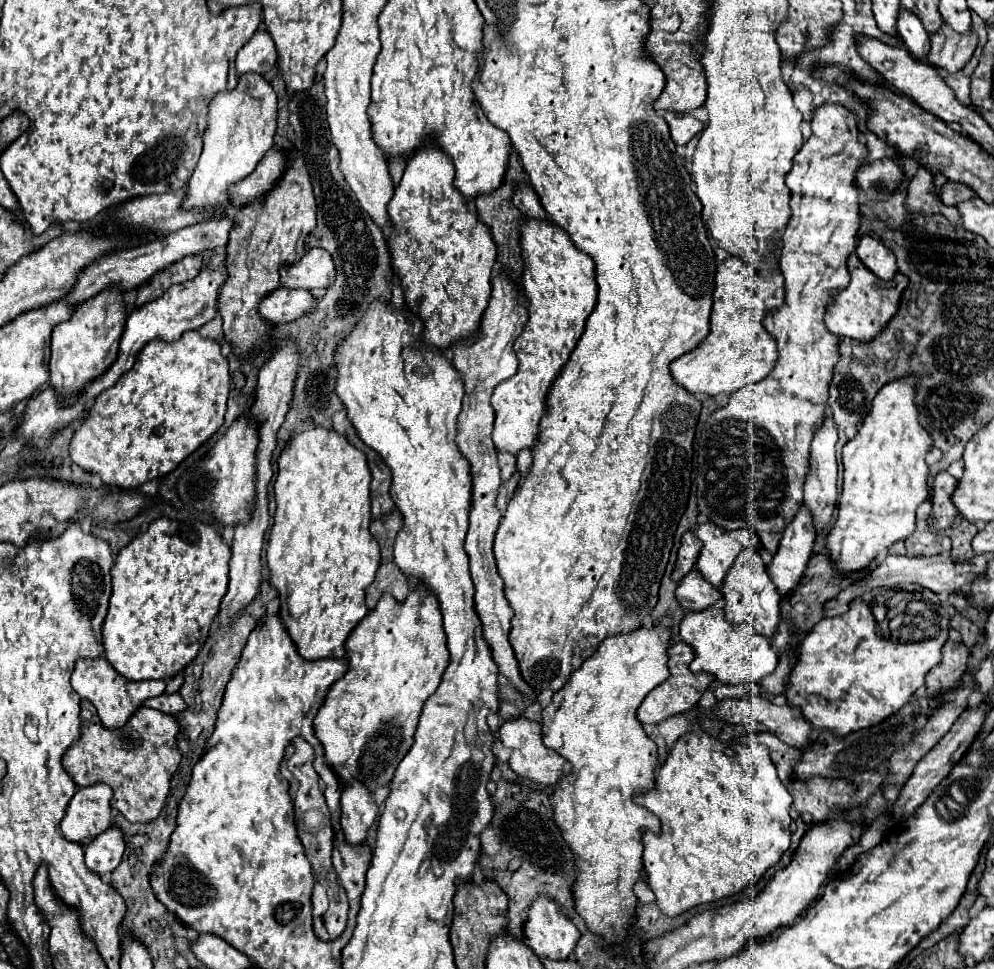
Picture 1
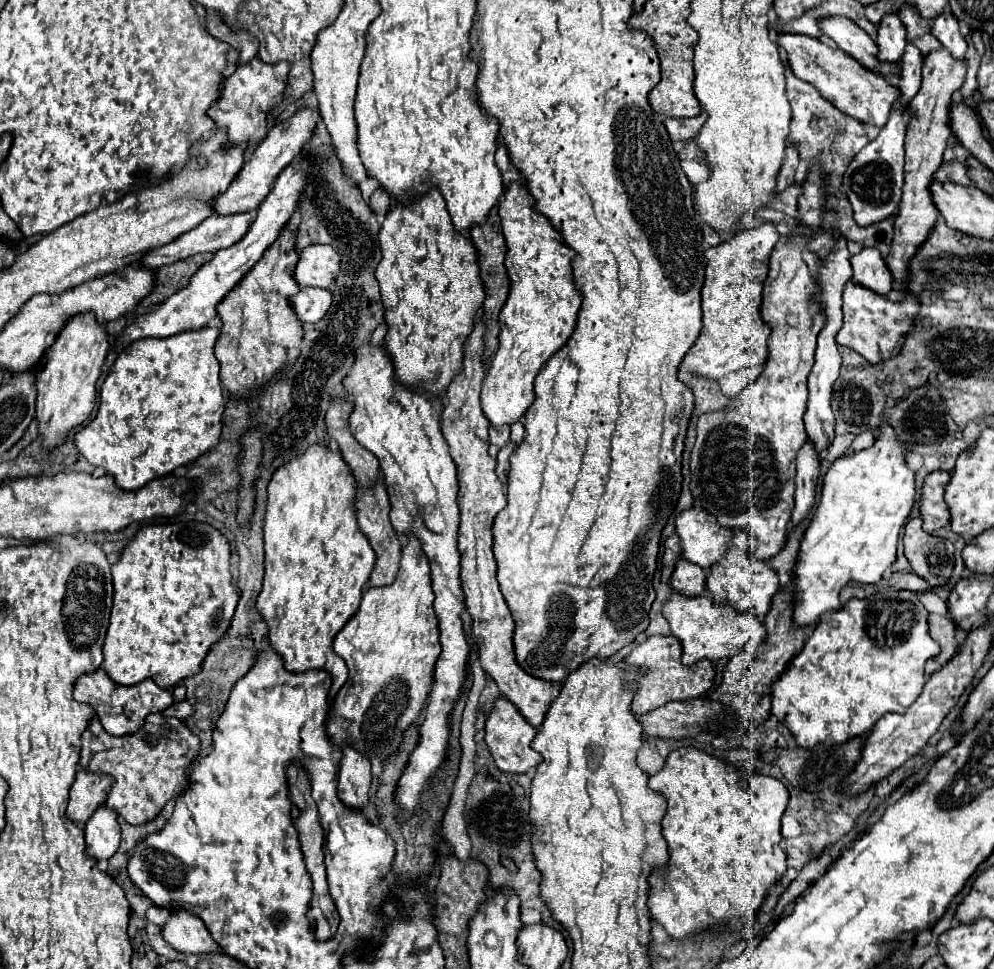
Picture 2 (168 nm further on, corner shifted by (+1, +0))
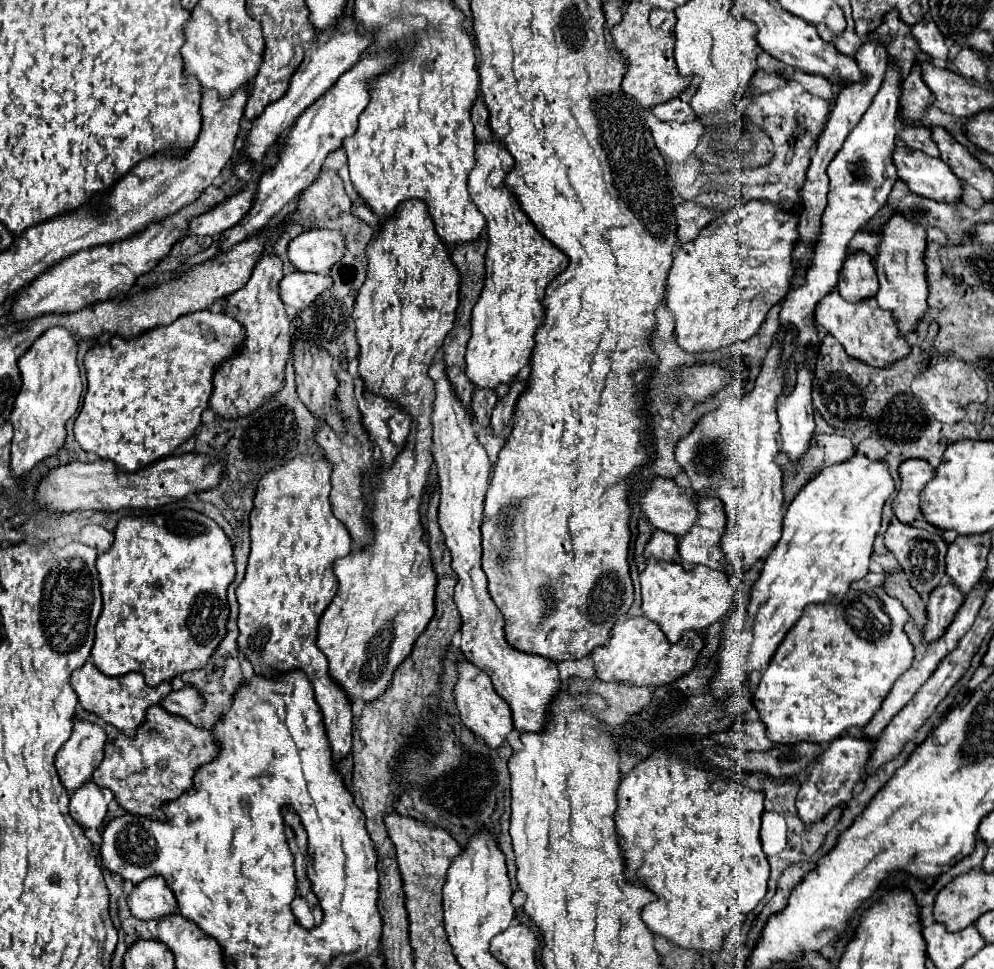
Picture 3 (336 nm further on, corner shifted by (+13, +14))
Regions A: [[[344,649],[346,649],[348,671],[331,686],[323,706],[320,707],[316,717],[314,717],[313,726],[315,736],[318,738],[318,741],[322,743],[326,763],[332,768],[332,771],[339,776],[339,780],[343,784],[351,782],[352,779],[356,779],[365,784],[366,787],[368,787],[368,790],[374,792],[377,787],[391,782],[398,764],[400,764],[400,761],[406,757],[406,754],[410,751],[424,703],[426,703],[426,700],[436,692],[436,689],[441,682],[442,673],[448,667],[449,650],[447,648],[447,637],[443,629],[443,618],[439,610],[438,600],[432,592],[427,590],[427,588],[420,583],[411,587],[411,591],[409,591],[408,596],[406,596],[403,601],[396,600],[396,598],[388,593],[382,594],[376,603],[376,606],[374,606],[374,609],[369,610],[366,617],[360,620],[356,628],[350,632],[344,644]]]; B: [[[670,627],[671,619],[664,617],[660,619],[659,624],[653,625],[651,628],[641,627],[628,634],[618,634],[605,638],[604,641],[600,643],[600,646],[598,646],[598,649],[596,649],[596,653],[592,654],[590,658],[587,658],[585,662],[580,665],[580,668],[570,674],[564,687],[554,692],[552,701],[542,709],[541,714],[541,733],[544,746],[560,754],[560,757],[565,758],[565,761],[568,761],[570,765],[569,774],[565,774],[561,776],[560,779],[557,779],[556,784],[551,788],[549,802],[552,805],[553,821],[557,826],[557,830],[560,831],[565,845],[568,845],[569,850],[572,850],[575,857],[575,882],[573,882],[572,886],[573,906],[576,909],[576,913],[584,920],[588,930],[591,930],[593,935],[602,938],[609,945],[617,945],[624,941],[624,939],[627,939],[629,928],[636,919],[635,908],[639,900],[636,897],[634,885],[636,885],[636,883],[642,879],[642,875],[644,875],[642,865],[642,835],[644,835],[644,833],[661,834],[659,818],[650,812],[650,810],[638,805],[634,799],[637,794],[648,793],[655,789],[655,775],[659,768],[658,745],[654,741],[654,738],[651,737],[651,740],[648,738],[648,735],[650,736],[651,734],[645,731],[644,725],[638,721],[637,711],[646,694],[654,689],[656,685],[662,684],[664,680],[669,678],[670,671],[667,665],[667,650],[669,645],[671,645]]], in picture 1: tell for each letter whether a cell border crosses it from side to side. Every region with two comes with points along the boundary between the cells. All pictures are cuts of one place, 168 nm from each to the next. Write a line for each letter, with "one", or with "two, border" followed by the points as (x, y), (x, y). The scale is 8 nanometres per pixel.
A: one
B: one

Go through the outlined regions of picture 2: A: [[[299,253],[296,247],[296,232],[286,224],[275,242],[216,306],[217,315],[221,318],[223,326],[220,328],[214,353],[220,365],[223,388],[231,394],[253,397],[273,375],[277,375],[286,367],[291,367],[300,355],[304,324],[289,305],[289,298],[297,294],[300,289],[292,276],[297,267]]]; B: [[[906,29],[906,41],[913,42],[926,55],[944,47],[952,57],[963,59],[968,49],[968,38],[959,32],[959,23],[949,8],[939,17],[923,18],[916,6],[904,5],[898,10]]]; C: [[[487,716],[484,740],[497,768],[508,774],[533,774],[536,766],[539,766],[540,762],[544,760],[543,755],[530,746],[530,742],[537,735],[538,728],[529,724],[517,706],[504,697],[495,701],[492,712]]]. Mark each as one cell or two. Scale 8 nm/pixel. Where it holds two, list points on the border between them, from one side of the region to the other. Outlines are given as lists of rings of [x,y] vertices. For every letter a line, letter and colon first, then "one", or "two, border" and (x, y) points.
A: one
B: two, border (932, 19), (930, 31), (942, 46)
C: one

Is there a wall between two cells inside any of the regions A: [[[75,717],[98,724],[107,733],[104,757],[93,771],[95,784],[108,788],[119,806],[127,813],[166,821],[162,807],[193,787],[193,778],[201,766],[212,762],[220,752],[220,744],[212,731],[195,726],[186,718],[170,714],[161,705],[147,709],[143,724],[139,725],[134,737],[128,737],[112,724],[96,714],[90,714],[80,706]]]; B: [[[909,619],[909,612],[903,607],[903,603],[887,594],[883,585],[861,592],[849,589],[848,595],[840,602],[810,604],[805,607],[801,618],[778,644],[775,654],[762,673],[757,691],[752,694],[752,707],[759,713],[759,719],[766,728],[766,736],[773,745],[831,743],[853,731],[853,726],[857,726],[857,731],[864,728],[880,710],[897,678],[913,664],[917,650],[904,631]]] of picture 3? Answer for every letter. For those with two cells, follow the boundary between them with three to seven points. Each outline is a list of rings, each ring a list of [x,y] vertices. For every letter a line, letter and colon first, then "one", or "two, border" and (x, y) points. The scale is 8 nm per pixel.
A: one
B: one

